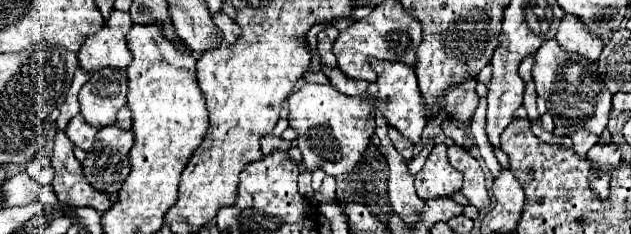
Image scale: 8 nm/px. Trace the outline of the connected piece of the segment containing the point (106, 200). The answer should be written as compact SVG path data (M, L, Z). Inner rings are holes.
M56 132L56 140L54 140L54 158L52 158L52 166L54 166L54 192L58 196L58 200L66 206L88 206L94 208L98 212L106 212L108 208L112 208L112 204L116 204L118 196L112 194L102 194L96 192L88 180L84 180L82 172L80 172L80 162L74 158L72 154L72 142L66 138L64 132Z

